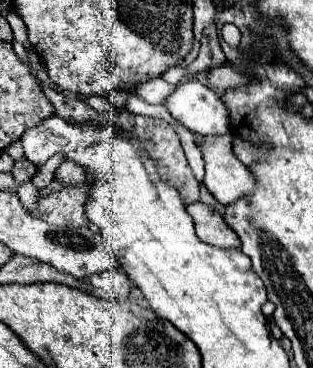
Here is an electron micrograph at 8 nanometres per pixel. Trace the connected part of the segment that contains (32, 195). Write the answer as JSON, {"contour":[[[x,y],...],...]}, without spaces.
{"contour":[[[27,182],[27,184],[19,184],[17,192],[19,192],[19,198],[21,198],[23,208],[25,208],[27,212],[31,212],[31,210],[33,210],[31,206],[39,200],[39,192],[35,190],[35,186],[33,186],[31,182]]]}

